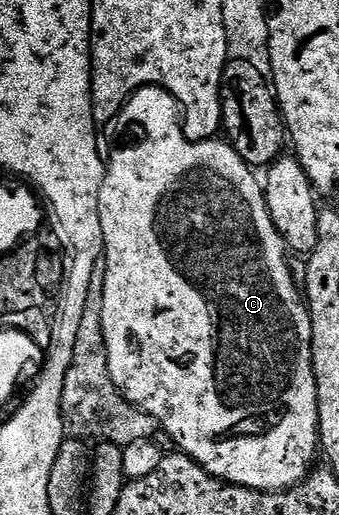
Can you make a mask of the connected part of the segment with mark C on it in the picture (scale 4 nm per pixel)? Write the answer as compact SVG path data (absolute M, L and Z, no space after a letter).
M141 87L134 92L122 105L122 111L118 114L116 128L118 135L126 139L123 143L115 142L110 149L110 158L106 160L106 176L104 185L100 189L100 229L104 233L104 262L106 272L104 273L104 305L102 306L102 324L104 325L104 341L108 345L108 373L112 373L112 381L116 389L129 403L134 403L142 411L147 411L152 417L156 417L159 428L166 430L175 439L177 450L183 455L189 455L195 463L199 463L209 475L215 475L224 483L233 483L236 487L249 487L251 491L284 491L291 487L298 486L303 479L307 478L311 470L310 462L314 459L314 454L320 451L320 436L318 433L318 390L316 389L316 377L314 376L314 366L312 365L312 321L310 320L310 309L306 305L303 292L294 284L294 275L290 272L290 263L286 260L288 248L286 242L280 237L276 225L270 216L270 210L266 204L266 192L263 184L256 176L255 168L245 163L236 153L236 149L230 146L229 142L221 138L201 139L192 142L186 138L182 132L183 118L177 101L169 95L162 87Z

